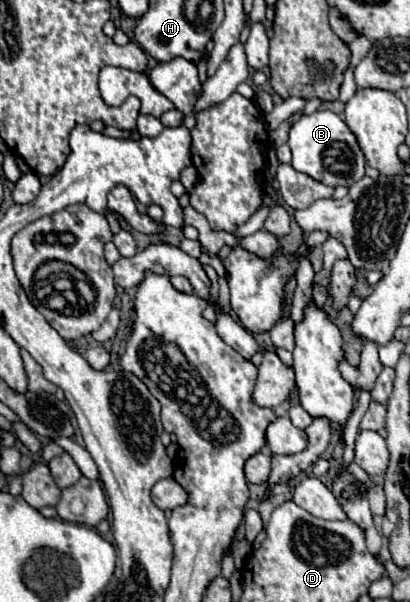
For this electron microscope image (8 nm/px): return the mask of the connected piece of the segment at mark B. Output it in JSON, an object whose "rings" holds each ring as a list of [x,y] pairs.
{"rings":[[[318,110],[310,116],[302,116],[292,128],[288,146],[292,150],[292,166],[298,172],[304,172],[312,176],[318,182],[324,182],[332,188],[336,186],[352,186],[364,176],[364,154],[356,142],[356,136],[350,132],[346,122],[330,112],[330,110]]]}

